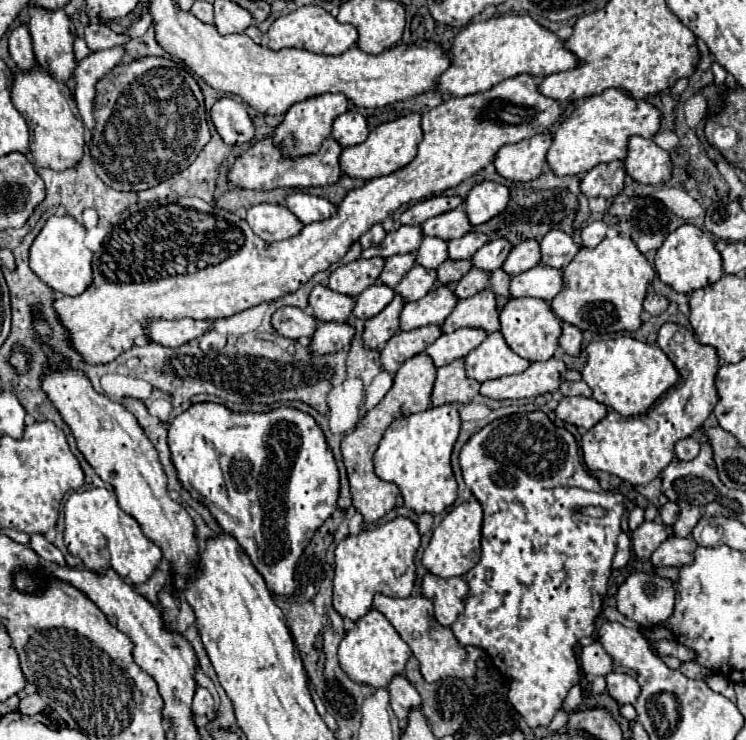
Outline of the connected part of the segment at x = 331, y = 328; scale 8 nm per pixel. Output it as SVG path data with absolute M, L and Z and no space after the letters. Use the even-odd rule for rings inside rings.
M322 322L310 340L310 352L316 356L340 352L350 346L352 336L354 328L346 322Z

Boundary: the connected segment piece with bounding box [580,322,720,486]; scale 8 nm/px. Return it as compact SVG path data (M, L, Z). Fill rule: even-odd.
M666 322L658 330L658 346L676 366L680 380L648 412L624 418L618 412L610 410L594 428L590 428L582 436L580 446L584 462L592 472L608 472L634 486L652 482L676 456L674 444L680 438L692 436L696 428L700 428L706 422L714 404L718 402L714 378L720 360L714 348L698 344L690 330L672 322Z

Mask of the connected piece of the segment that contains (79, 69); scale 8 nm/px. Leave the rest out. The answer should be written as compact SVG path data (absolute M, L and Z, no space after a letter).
M114 46L108 50L92 52L84 60L80 60L74 68L74 80L76 80L76 102L78 110L82 116L82 122L86 126L86 142L90 144L92 140L92 128L94 128L94 118L92 118L92 100L94 100L94 84L110 72L114 66L122 62L126 54L124 46Z

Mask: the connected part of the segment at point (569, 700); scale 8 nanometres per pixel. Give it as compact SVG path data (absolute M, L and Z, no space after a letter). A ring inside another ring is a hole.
M579 684L573 686L565 700L564 704L562 705L562 710L574 710L577 706L579 706L583 702L583 692Z

